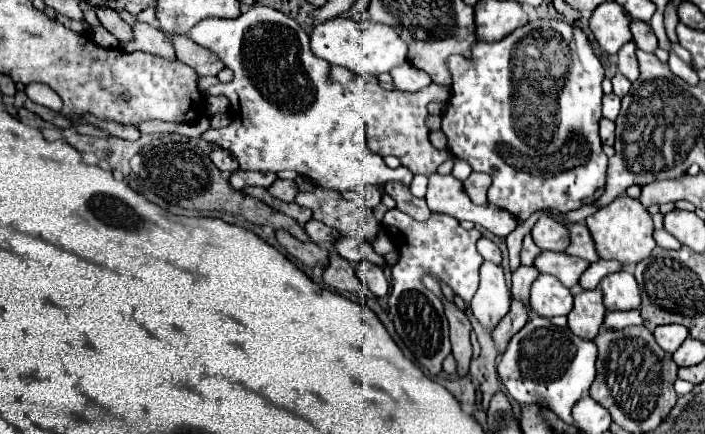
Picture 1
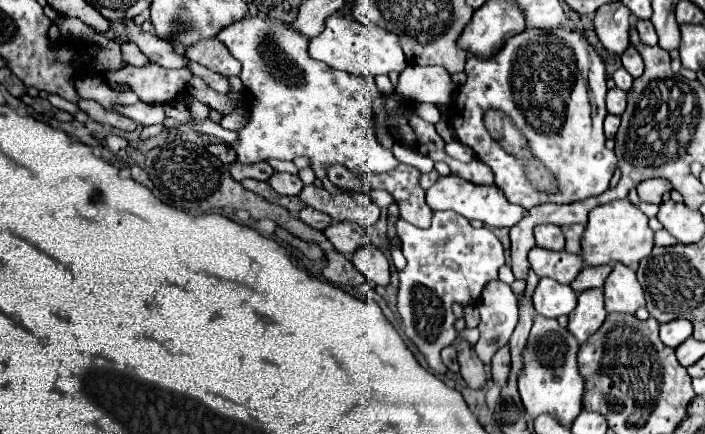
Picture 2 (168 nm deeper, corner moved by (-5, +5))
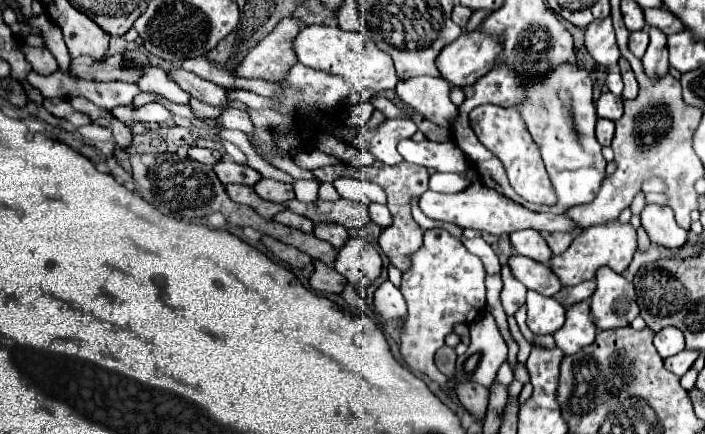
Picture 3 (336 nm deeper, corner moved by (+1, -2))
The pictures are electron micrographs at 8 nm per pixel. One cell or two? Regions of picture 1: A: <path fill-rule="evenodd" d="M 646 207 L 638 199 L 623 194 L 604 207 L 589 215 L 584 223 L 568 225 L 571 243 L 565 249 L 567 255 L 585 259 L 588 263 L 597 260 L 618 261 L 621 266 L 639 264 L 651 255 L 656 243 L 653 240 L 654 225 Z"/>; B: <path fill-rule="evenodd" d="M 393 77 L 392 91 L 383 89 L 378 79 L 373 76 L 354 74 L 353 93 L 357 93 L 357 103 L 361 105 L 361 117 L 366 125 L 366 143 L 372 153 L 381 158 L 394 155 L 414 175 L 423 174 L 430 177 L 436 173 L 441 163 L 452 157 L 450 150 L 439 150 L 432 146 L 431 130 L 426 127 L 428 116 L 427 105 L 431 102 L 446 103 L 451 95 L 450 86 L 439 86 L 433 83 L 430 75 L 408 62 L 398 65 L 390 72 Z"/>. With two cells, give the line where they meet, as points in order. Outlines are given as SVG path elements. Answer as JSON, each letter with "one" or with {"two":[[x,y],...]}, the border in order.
{"A":{"two":[[585,223],[588,233],[592,238],[595,252],[600,259]]},"B":{"two":[[431,81],[414,92],[395,89]]}}

